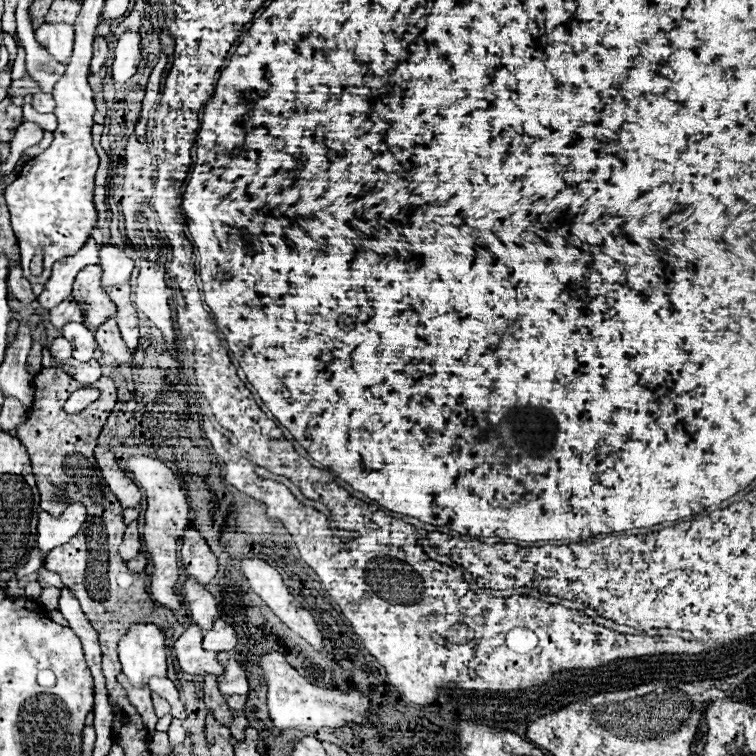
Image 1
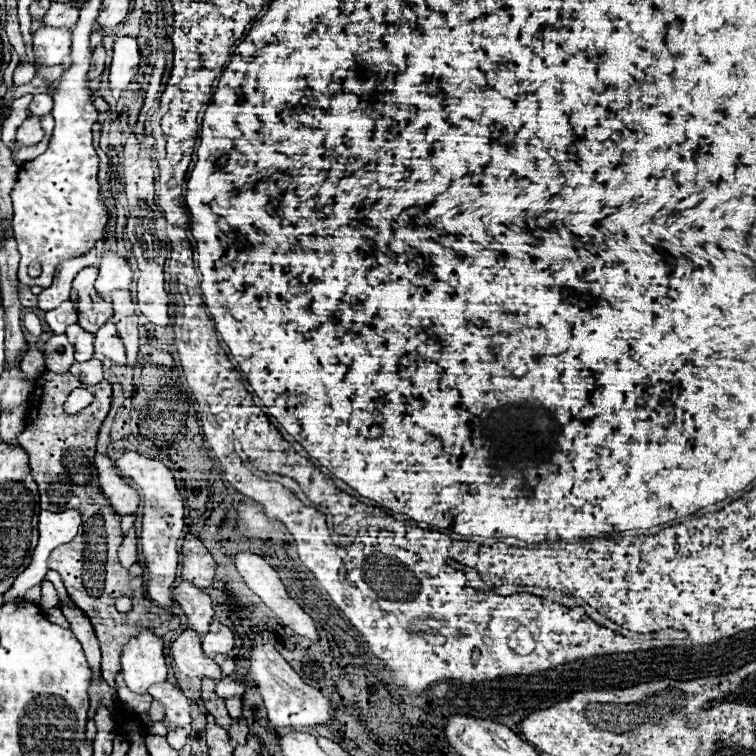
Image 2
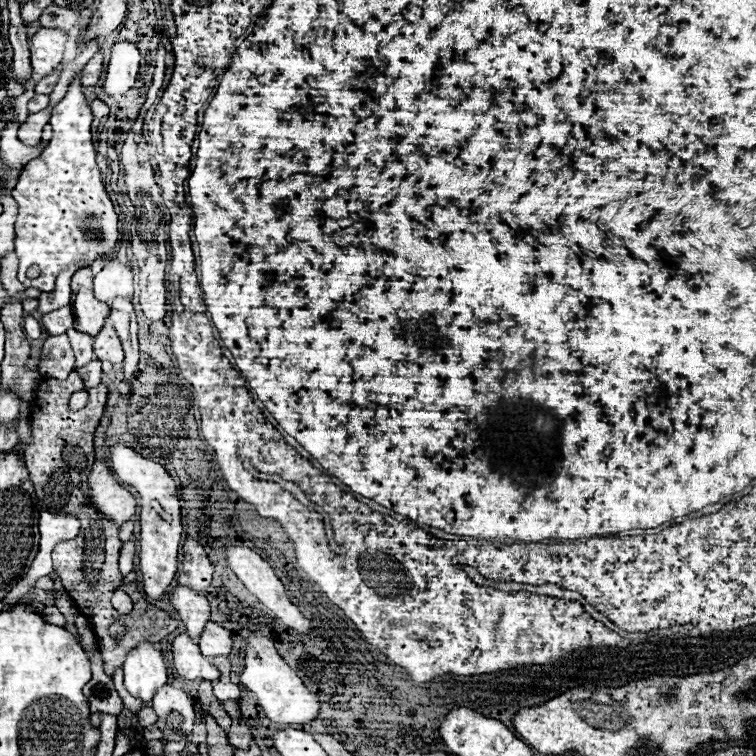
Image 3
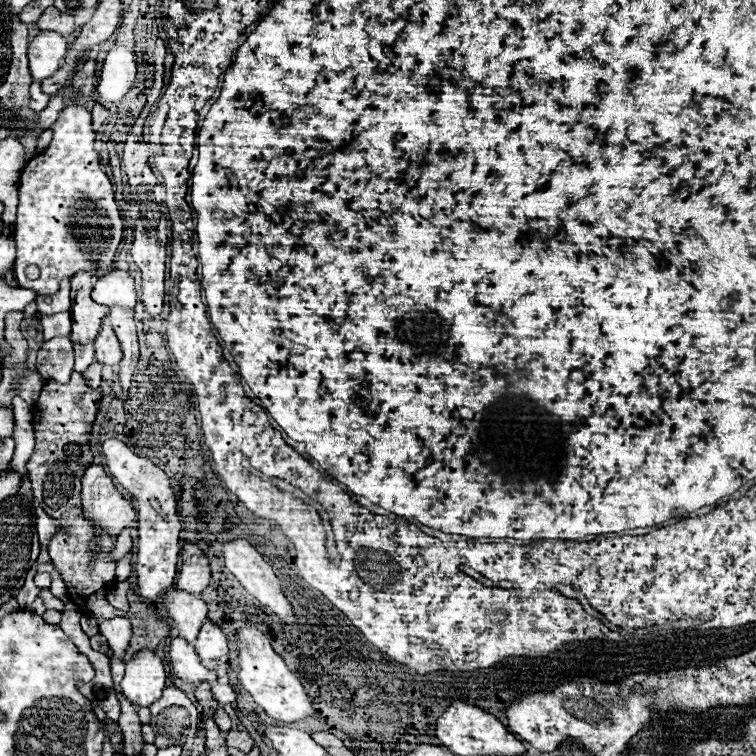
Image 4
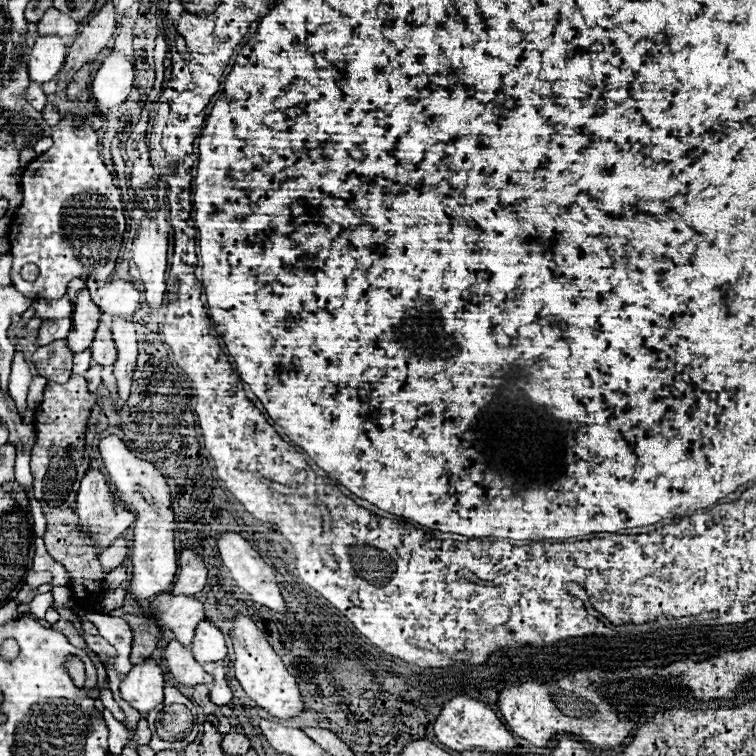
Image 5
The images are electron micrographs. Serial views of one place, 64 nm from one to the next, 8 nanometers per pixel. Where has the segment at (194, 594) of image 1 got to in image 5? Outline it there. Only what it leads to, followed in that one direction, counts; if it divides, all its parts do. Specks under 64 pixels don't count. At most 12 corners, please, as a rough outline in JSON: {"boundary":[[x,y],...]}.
{"boundary":[[164,592],[152,618],[174,638],[192,644],[206,618],[202,602]]}

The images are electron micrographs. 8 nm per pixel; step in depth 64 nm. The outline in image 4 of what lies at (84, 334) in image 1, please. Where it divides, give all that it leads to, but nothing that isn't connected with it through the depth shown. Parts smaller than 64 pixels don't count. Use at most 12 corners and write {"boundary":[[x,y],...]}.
{"boundary":[[92,342],[76,344],[74,370],[84,370],[94,362]]}

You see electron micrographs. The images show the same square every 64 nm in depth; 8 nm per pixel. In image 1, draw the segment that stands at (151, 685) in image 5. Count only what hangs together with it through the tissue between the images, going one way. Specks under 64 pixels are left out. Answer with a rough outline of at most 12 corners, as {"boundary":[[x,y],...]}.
{"boundary":[[132,624],[118,642],[132,684],[166,676],[156,624]]}

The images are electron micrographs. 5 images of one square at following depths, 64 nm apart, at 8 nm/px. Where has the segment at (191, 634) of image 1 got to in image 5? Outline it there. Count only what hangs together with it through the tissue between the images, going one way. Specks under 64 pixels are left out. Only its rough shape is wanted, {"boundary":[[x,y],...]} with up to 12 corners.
{"boundary":[[178,640],[164,658],[174,680],[184,686],[214,682]]}

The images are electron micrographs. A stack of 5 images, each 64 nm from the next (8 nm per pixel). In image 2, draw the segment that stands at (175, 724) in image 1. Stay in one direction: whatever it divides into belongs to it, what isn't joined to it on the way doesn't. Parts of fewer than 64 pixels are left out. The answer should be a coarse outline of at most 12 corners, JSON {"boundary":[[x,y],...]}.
{"boundary":[[182,728],[168,732],[168,744],[176,750],[186,744]]}

